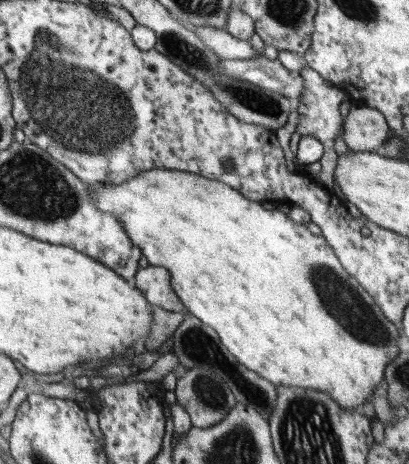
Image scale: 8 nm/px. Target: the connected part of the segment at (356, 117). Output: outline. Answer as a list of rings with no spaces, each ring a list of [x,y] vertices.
[[[349,105],[349,115],[343,121],[341,139],[351,151],[369,151],[377,153],[385,145],[385,139],[391,137],[391,129],[383,115],[369,107]]]

